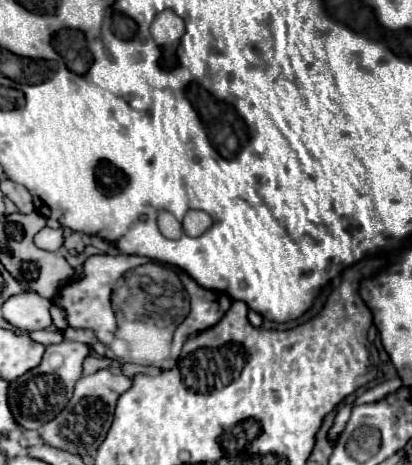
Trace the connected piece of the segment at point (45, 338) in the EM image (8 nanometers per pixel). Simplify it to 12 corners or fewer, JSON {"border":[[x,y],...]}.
{"border":[[37,330],[29,334],[43,346],[59,344],[63,340],[61,330]]}

